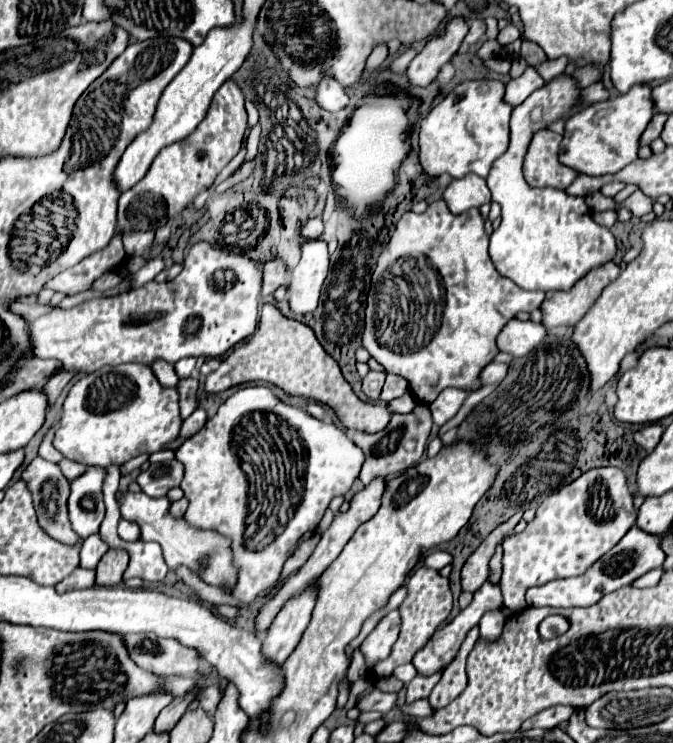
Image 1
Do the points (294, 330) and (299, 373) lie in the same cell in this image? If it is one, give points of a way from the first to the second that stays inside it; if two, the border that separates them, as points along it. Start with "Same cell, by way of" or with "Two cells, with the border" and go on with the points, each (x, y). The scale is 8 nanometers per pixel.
Same cell, by way of (295, 351)

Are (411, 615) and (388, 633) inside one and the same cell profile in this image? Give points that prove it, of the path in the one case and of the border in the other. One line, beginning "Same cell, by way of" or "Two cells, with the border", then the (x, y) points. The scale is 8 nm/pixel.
Two cells, with the border (368, 671), (375, 665), (375, 662), (381, 661), (382, 659), (386, 659), (386, 657), (390, 655), (394, 643), (398, 640), (402, 624), (399, 609)

